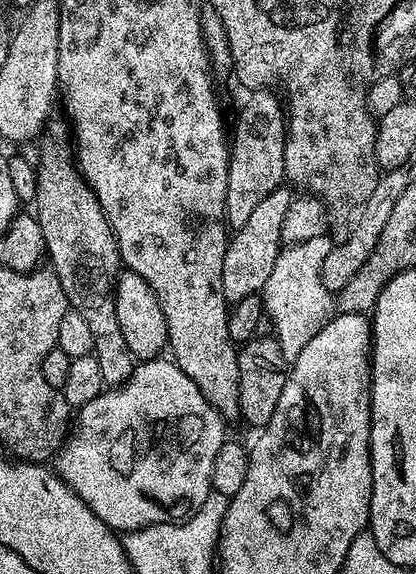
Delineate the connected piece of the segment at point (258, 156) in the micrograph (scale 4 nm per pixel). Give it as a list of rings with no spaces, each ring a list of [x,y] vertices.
[[[244,98],[237,115],[229,143],[226,209],[226,224],[235,230],[245,225],[254,207],[262,198],[282,186],[284,182],[284,141],[286,139],[286,114],[275,103],[251,103]]]

